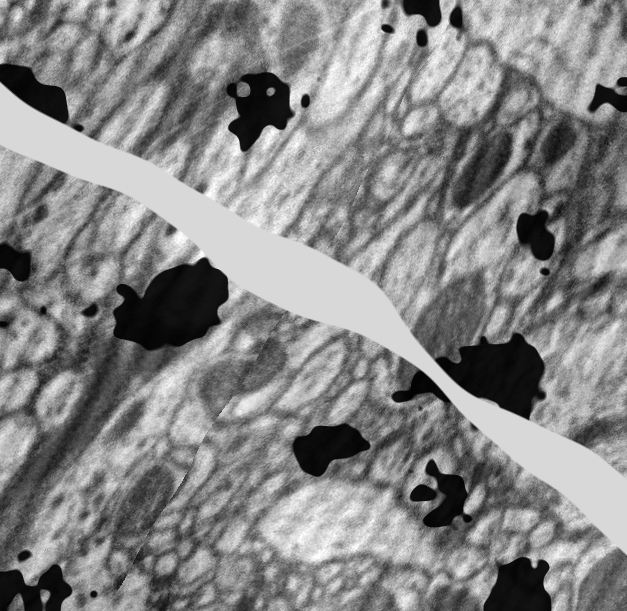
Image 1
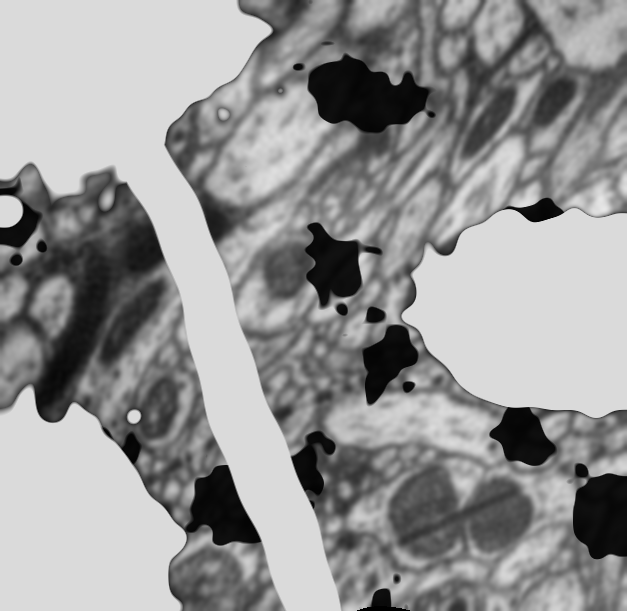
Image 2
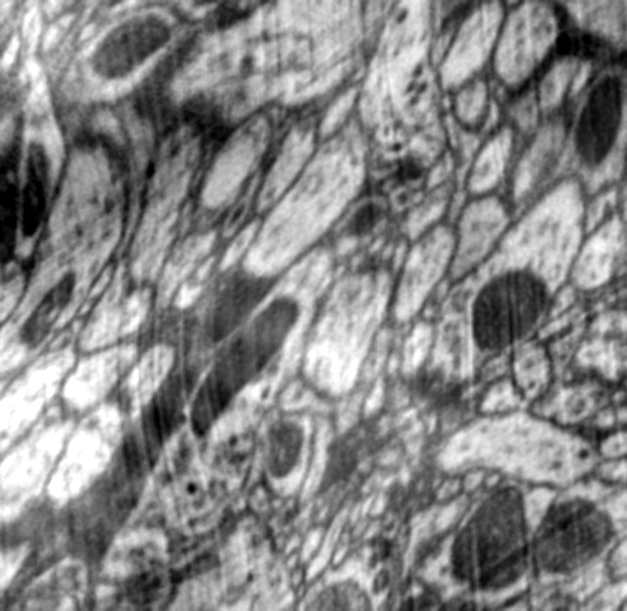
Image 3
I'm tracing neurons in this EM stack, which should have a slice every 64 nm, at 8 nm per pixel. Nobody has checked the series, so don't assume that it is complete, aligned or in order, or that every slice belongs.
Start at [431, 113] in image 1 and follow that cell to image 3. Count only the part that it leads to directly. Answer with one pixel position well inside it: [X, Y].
[468, 106]

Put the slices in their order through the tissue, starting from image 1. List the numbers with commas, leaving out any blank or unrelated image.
1, 2, 3

